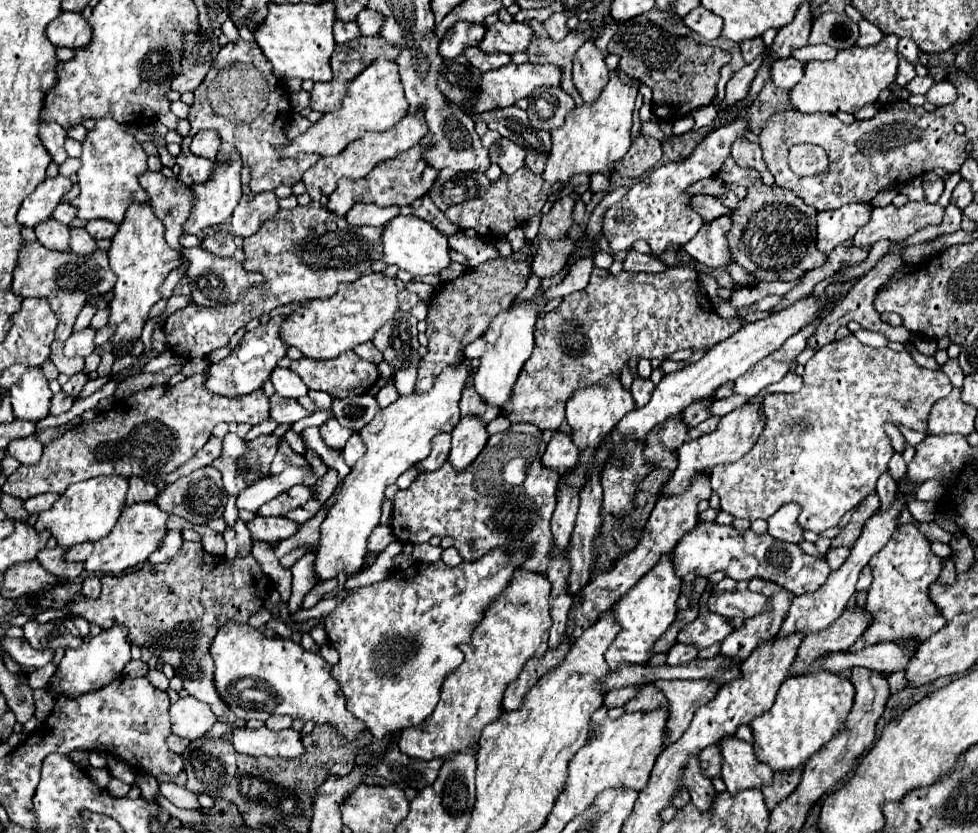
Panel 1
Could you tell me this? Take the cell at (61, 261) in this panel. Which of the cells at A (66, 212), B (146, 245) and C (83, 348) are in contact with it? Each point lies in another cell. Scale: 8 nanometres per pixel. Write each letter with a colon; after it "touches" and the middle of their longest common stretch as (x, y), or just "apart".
A: apart
B: touches (111, 271)
C: touches (63, 348)

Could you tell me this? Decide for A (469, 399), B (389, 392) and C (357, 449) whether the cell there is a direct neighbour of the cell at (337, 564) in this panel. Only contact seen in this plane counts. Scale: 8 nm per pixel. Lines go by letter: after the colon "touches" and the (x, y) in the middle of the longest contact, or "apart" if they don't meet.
A: touches (458, 403)
B: touches (391, 403)
C: touches (365, 448)

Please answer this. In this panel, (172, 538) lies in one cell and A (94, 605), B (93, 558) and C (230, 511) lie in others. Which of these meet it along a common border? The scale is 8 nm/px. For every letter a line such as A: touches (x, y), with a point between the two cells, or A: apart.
A: touches (169, 559)
B: touches (158, 546)
C: apart

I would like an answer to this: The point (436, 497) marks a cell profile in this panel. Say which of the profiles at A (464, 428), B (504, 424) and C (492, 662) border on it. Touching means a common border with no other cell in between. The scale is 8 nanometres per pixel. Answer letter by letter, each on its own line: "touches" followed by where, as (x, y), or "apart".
A: touches (473, 461)
B: touches (501, 432)
C: touches (548, 600)

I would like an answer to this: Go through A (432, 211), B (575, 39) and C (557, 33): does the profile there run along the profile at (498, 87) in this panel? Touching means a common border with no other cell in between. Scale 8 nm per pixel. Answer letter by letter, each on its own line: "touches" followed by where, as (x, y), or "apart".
A: apart
B: touches (554, 65)
C: apart

